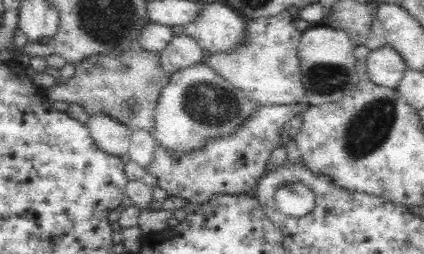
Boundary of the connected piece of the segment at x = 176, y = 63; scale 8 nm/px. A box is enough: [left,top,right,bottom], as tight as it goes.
[159,34,204,74]

